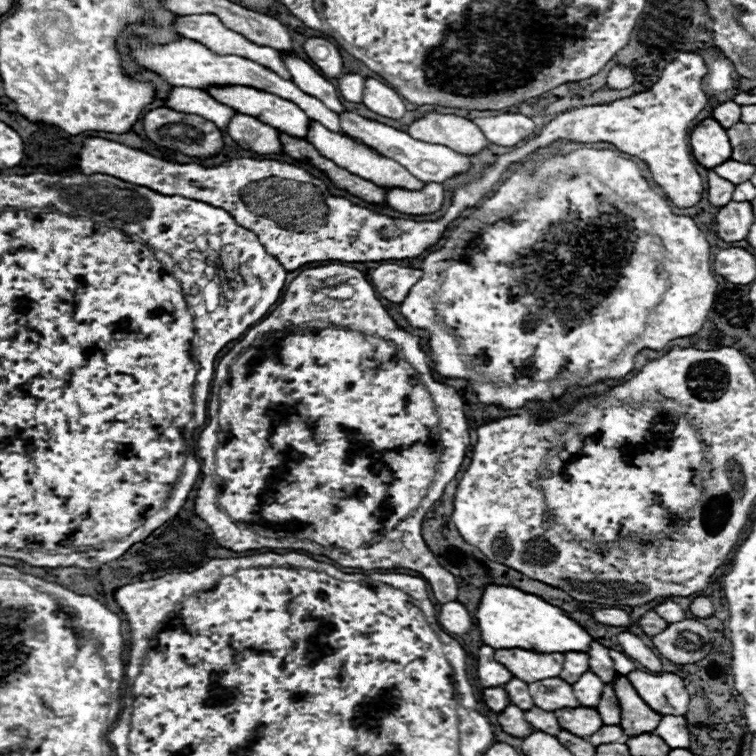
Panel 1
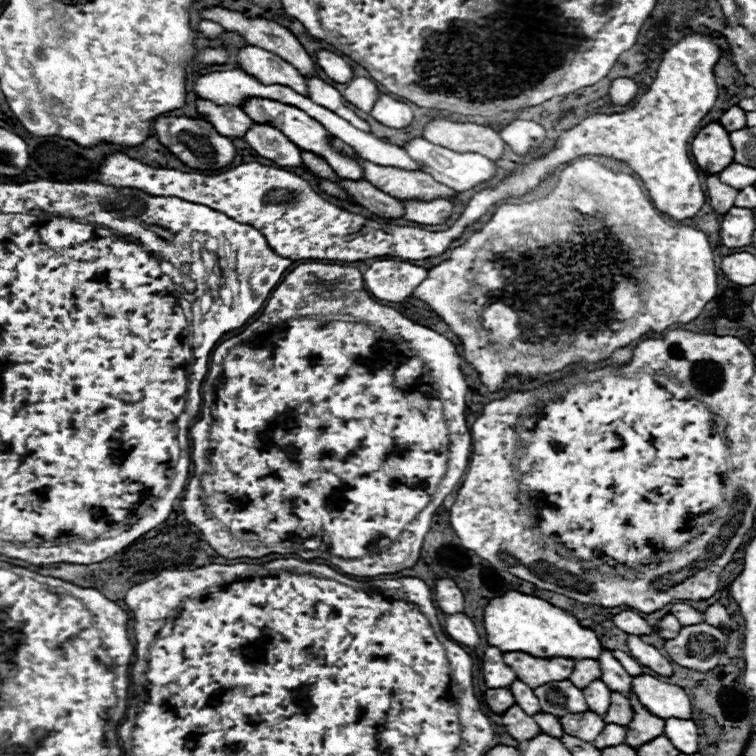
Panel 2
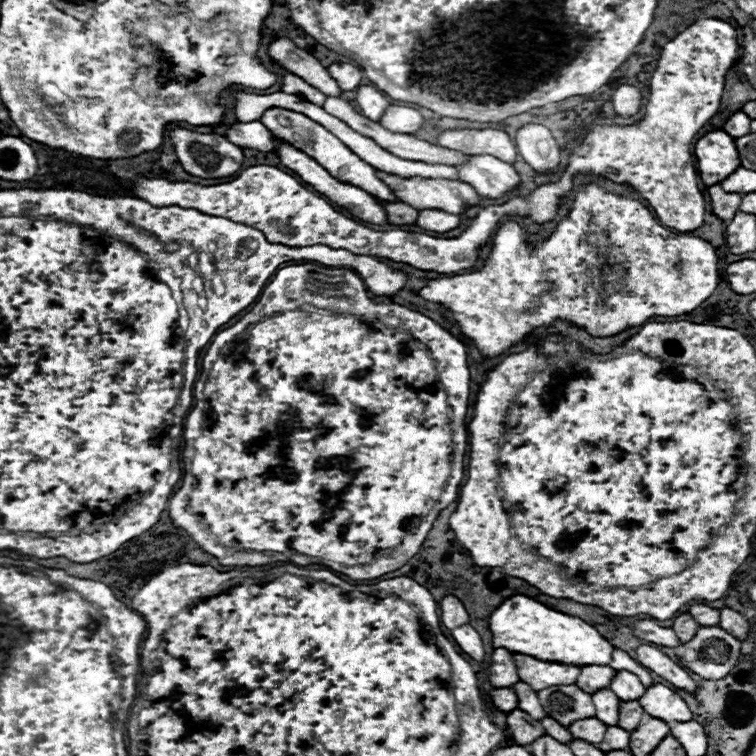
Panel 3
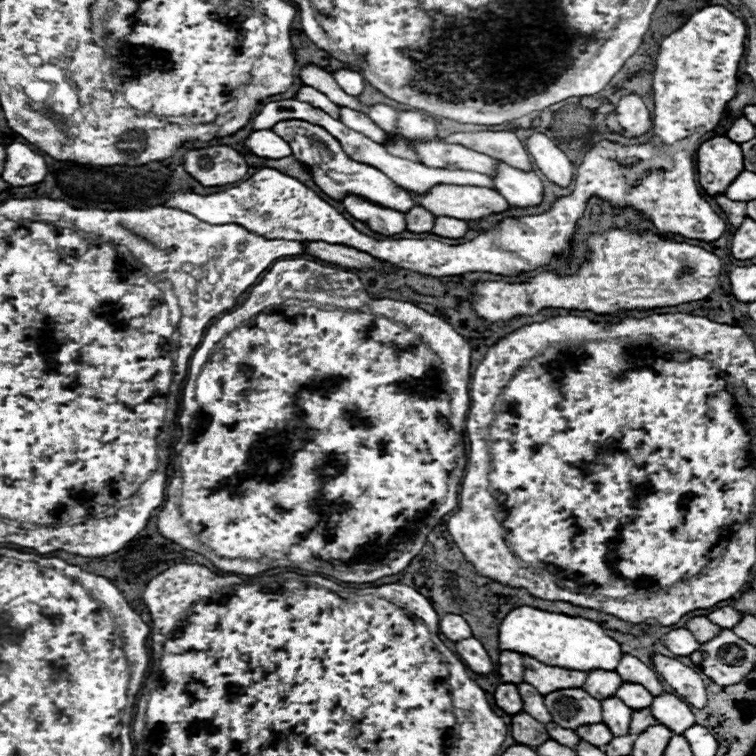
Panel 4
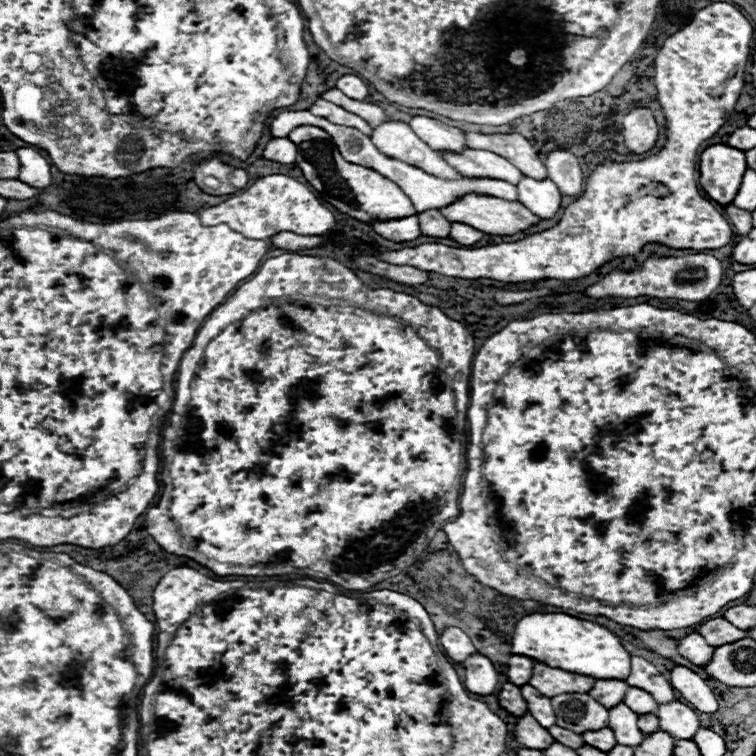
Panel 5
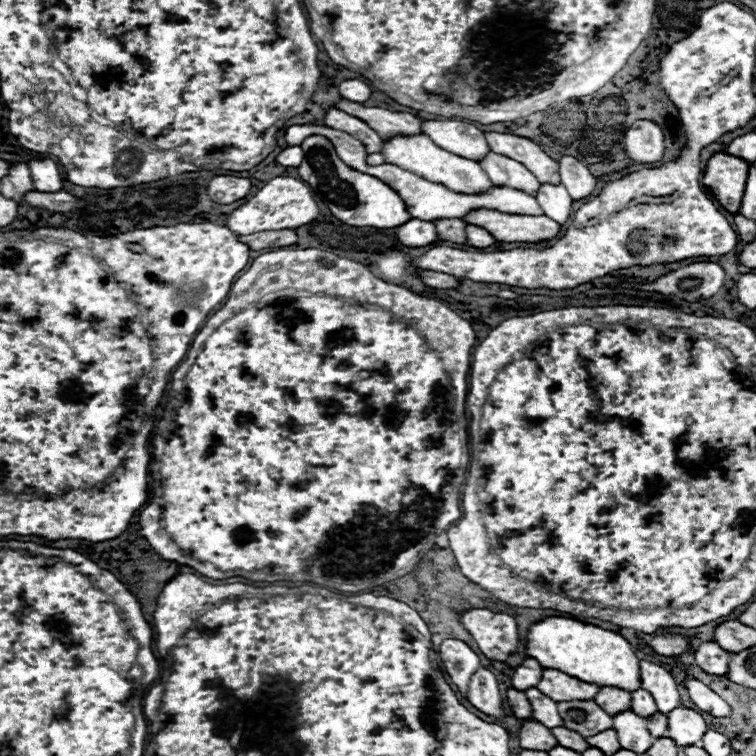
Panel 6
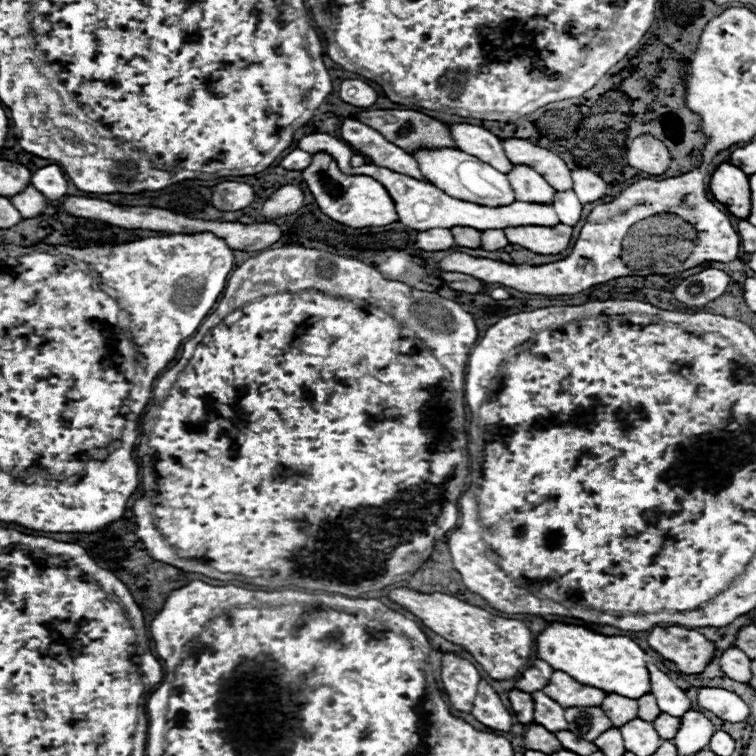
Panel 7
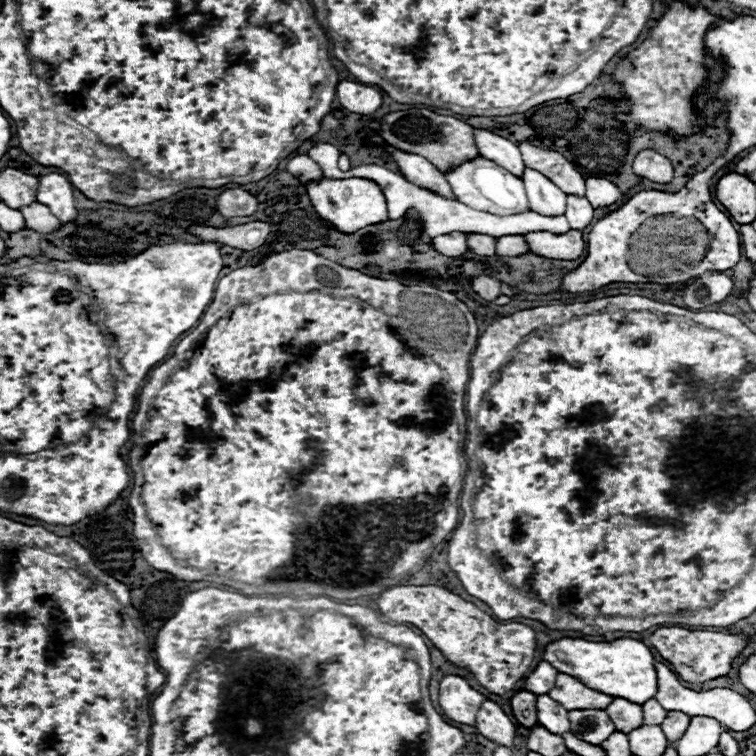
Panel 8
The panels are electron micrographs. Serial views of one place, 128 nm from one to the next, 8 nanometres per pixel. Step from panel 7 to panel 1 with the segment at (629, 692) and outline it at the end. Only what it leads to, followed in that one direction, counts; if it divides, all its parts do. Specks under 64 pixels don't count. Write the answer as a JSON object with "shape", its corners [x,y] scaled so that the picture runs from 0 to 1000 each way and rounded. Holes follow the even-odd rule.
{"shape":[[[643,775],[630,804],[630,825],[643,854],[693,857],[704,862],[775,862],[786,847],[767,825],[714,788],[677,775]]]}

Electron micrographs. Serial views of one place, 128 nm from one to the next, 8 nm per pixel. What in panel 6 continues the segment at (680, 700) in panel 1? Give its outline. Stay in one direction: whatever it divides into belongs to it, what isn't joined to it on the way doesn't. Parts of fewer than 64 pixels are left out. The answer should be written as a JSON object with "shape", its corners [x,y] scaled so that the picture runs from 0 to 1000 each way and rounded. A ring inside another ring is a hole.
{"shape":[[[905,934],[892,937],[881,947],[884,947],[881,974],[892,976],[892,981],[897,987],[923,984],[929,979],[929,971],[937,966],[931,950],[923,942],[913,939],[913,937],[905,937]]]}

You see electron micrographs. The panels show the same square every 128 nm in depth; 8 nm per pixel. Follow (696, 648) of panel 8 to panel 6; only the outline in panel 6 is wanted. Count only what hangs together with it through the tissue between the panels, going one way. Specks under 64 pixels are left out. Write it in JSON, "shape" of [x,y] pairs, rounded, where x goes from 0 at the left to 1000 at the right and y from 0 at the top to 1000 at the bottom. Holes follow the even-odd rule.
{"shape":[[[884,839],[884,841],[868,841],[860,852],[870,865],[878,865],[878,868],[892,868],[897,862],[905,862],[910,849],[907,844],[902,841],[894,841],[894,839]]]}

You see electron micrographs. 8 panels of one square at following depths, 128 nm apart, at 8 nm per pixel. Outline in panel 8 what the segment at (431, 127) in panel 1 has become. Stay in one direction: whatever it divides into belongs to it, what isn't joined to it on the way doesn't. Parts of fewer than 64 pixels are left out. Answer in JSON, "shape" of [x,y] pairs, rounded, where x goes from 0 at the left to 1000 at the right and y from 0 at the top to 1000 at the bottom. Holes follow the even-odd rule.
{"shape":[[[685,188],[690,212],[698,222],[706,222],[717,228],[722,235],[728,235],[743,254],[772,259],[772,235],[759,225],[759,220],[738,201],[709,196],[698,188]]]}

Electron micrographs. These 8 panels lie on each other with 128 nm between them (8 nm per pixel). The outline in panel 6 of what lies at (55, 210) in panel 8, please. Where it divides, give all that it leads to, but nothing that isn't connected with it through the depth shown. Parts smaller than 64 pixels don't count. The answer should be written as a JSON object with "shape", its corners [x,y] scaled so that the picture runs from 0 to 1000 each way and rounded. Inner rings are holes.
{"shape":[[[37,212],[40,233],[45,241],[45,249],[53,254],[77,254],[82,251],[82,238],[79,238],[79,225],[77,217],[69,212]]]}

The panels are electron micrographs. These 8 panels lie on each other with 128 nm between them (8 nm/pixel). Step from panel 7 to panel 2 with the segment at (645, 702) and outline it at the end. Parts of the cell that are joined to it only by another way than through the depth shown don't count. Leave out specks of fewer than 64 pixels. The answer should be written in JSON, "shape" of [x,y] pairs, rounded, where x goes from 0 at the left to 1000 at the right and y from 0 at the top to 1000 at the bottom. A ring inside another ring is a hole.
{"shape":[[[796,860],[794,862],[794,884],[796,884],[796,902],[802,902],[802,907],[812,915],[817,913],[820,918],[831,918],[836,913],[836,902],[833,902],[833,892],[828,892],[828,886],[823,884],[823,878],[810,868],[807,860]]]}

